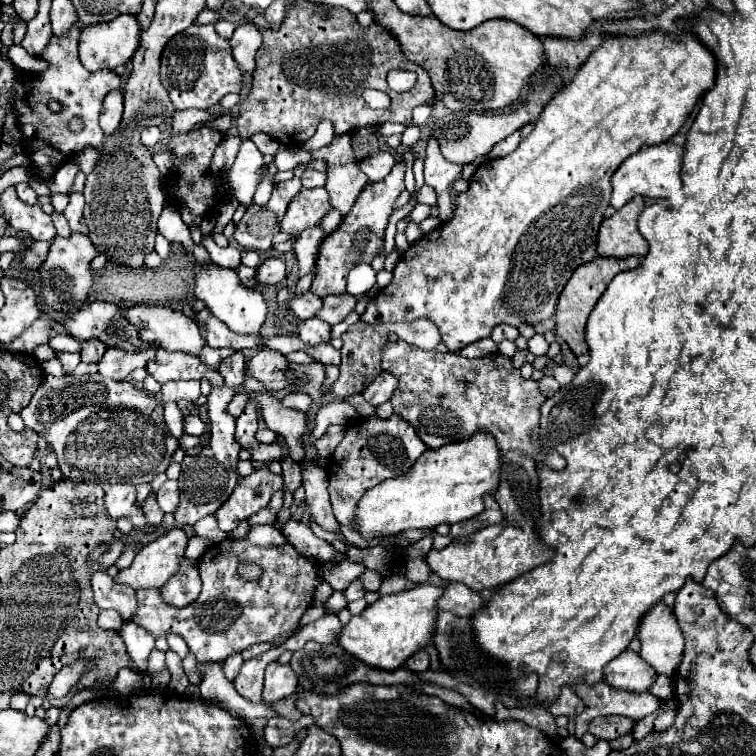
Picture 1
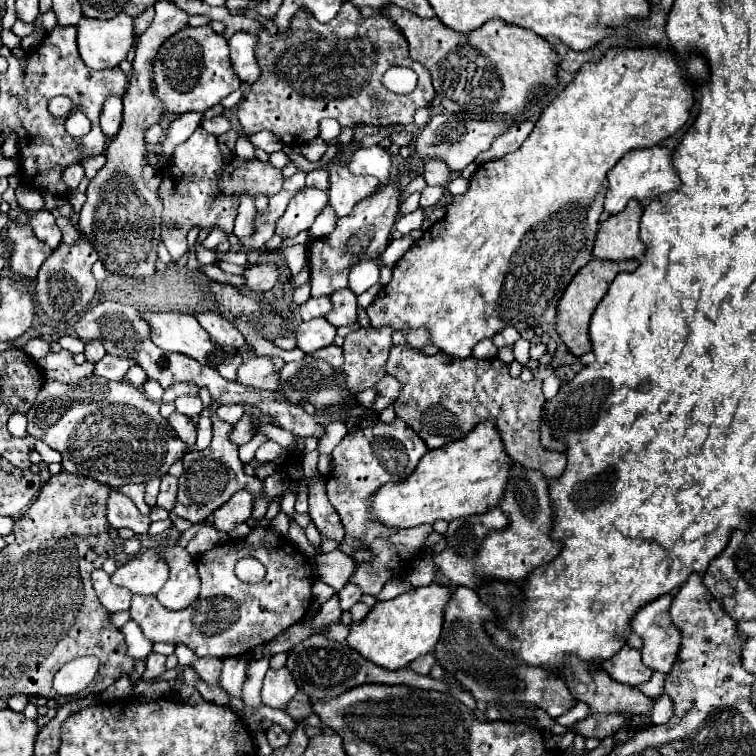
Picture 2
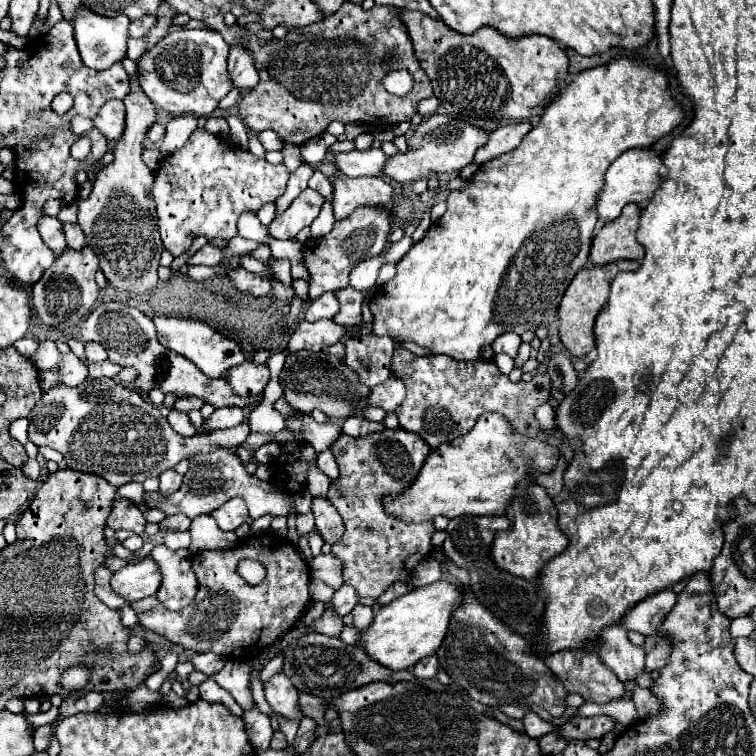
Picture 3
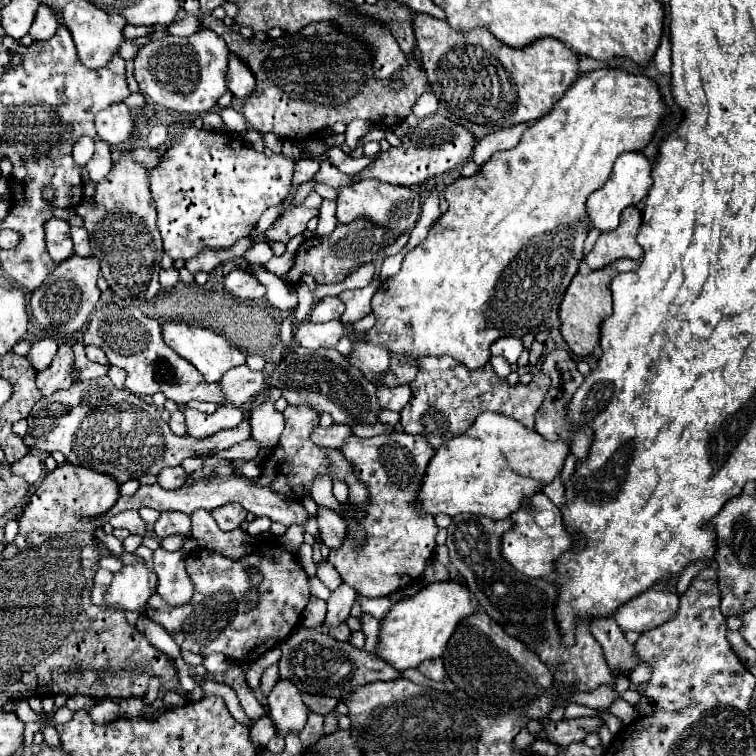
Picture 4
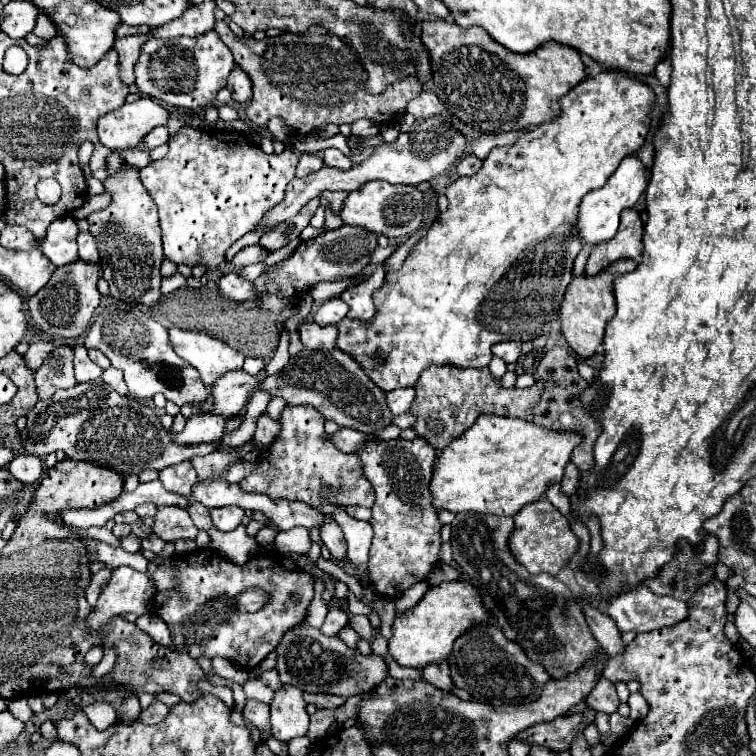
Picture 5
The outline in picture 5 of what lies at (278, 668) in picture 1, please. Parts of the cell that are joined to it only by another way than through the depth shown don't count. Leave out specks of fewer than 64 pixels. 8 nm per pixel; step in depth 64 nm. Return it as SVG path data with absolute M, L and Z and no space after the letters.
M284 686L284 690L276 692L270 704L270 712L272 736L276 740L290 742L292 738L308 732L310 716L306 712L306 702L298 688Z

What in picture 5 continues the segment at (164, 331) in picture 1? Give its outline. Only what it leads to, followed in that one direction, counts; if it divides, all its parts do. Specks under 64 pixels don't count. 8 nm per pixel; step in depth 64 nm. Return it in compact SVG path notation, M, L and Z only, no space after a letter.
M170 328L168 334L174 352L178 352L200 372L200 378L206 386L212 386L214 380L224 376L226 372L242 368L244 356L240 352L204 332Z

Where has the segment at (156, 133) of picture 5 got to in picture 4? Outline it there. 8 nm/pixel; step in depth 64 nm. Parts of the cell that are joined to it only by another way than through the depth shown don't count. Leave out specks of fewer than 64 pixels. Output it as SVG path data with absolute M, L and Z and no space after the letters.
M164 124L152 126L152 128L148 130L148 134L146 134L146 144L148 144L148 148L158 148L160 144L166 142L166 136L168 136L168 130L166 130Z

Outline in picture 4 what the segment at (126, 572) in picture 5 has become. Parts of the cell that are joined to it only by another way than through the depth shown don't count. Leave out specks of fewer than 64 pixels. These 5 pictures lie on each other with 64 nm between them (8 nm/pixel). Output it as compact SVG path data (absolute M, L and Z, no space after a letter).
M144 564L124 566L114 574L112 584L104 594L104 604L142 614L150 596L156 592L156 586L156 574Z

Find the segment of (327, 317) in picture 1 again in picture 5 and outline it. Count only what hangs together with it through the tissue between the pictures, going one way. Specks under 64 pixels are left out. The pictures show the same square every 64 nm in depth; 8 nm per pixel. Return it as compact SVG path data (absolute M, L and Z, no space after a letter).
M378 266L372 276L368 276L364 282L350 286L346 292L342 292L342 300L350 306L348 318L354 320L372 320L376 314L376 306L372 302L374 290L378 290L384 284L384 266Z

